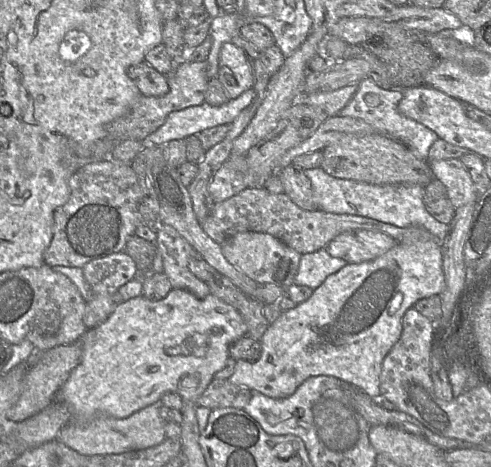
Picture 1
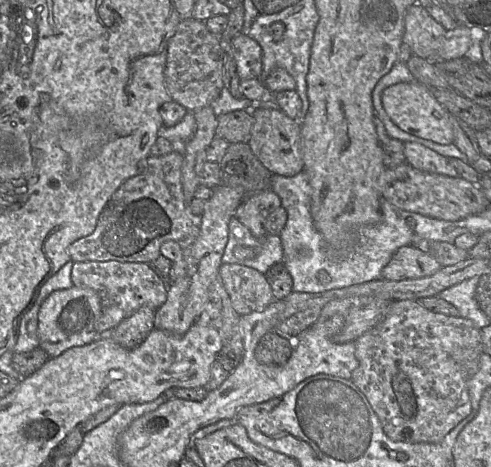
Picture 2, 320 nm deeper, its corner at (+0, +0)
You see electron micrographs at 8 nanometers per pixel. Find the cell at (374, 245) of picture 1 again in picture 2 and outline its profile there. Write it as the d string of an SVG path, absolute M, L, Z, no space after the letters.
M402 246L382 269L381 278L388 281L402 281L431 276L442 266L429 254L415 246Z

